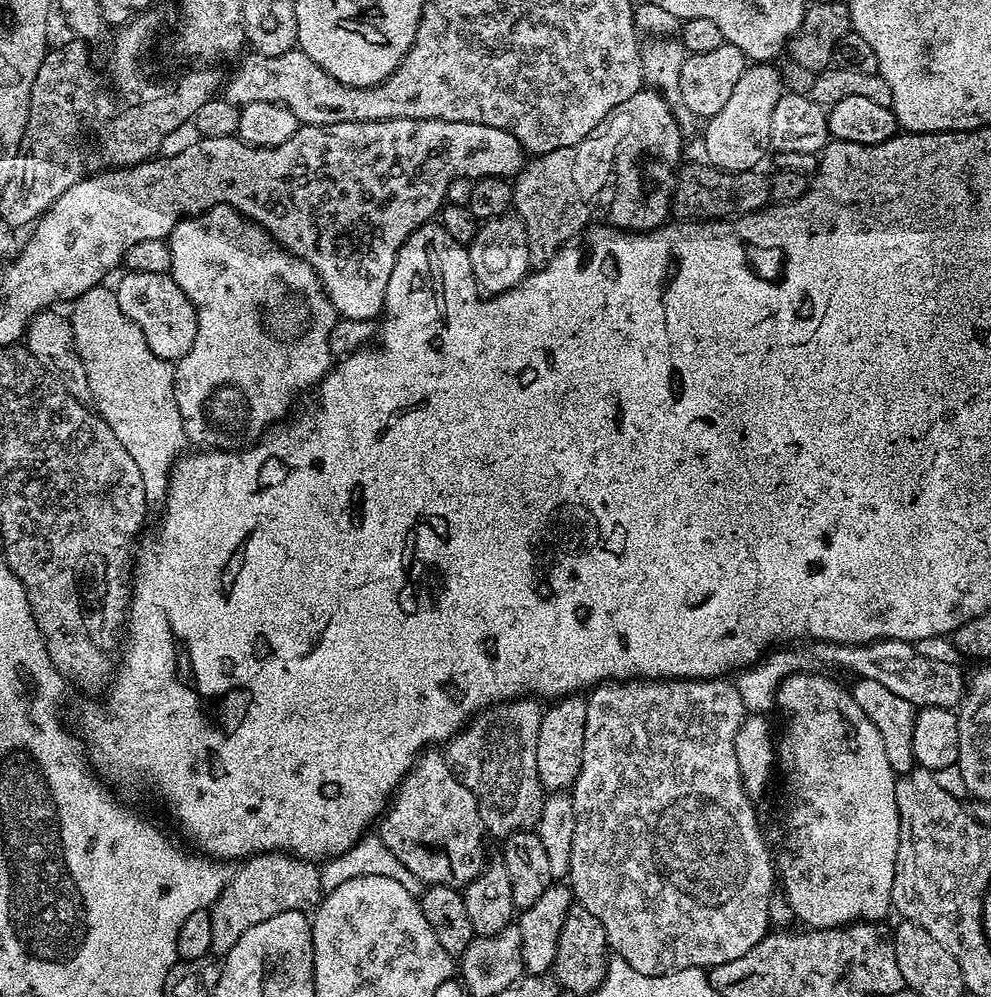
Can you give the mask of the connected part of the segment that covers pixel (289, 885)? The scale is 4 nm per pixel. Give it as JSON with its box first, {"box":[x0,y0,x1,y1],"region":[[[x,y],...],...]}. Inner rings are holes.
{"box":[211,852,322,954],"region":[[[265,852],[263,856],[247,857],[233,871],[228,885],[212,903],[211,951],[227,954],[234,942],[238,942],[240,935],[250,930],[250,926],[258,926],[258,922],[266,922],[266,918],[274,918],[274,914],[304,912],[319,904],[322,899],[320,874],[321,869],[313,861],[302,860],[299,856],[289,856],[283,852]]]}

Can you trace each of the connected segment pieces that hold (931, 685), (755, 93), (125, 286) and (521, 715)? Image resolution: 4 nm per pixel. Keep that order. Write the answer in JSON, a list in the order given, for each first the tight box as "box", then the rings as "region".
[{"box":[813,640,966,709],"region":[[[876,640],[870,644],[836,644],[821,641],[813,648],[819,663],[832,664],[854,673],[859,679],[881,682],[886,690],[910,702],[917,709],[955,709],[966,695],[966,672],[948,660],[923,656],[915,643],[903,640]]]},{"box":[703,62,786,172],"region":[[[752,62],[744,69],[744,73],[734,85],[734,91],[718,114],[707,117],[704,128],[704,156],[703,159],[713,168],[721,172],[751,172],[764,156],[764,147],[770,144],[770,118],[774,114],[774,106],[778,106],[778,98],[783,96],[786,85],[780,81],[780,72],[772,62]]]},{"box":[114,271,196,362],"region":[[[127,271],[114,285],[114,291],[122,314],[126,314],[126,318],[130,318],[130,322],[134,322],[138,330],[142,330],[146,346],[150,346],[150,350],[157,358],[179,362],[188,353],[190,346],[194,346],[196,308],[182,294],[171,275]]]},{"box":[447,698,546,838],"region":[[[517,698],[477,712],[460,729],[458,735],[447,741],[448,765],[452,768],[452,773],[460,779],[462,786],[466,786],[470,794],[474,794],[478,802],[478,814],[489,837],[503,838],[515,832],[527,832],[535,829],[540,822],[546,799],[546,789],[540,785],[538,778],[538,726],[541,715],[541,705],[535,699]]]}]

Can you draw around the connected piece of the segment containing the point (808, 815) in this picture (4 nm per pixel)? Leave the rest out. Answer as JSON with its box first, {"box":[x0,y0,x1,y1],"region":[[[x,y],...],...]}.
{"box":[774,673,900,928],"region":[[[794,673],[786,677],[777,690],[776,705],[778,713],[784,719],[784,729],[778,732],[778,768],[784,771],[784,817],[780,820],[780,845],[774,848],[774,868],[778,880],[784,883],[783,899],[792,908],[793,917],[801,920],[801,925],[814,928],[842,928],[845,924],[857,922],[880,922],[892,908],[892,887],[894,886],[894,870],[898,858],[898,838],[900,837],[900,815],[896,801],[896,781],[898,774],[890,766],[886,758],[886,746],[882,746],[882,734],[878,734],[878,726],[862,714],[858,702],[854,702],[851,691],[847,687],[835,684],[828,676]]]}

